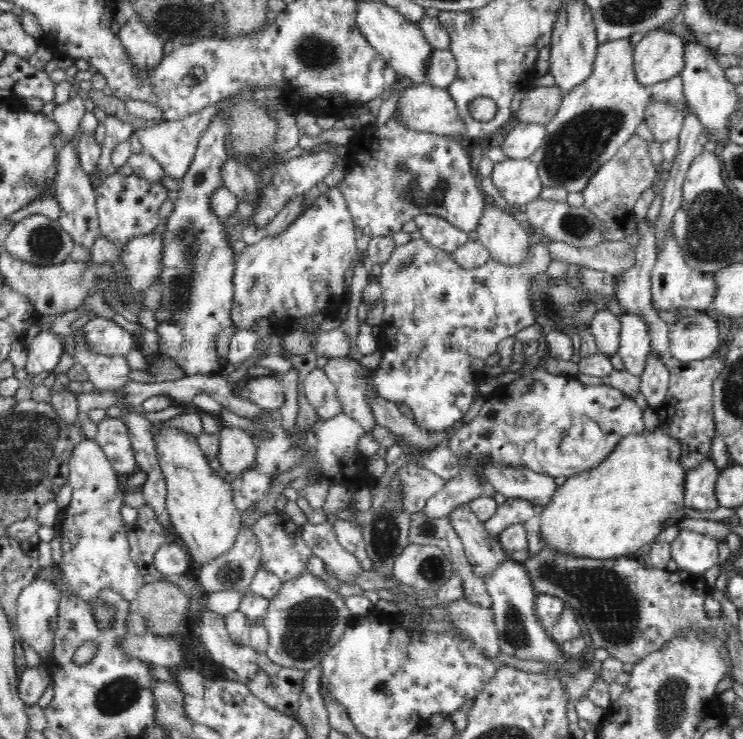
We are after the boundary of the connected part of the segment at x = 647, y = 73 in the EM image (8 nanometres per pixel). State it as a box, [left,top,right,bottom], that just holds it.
[634,29,685,86]

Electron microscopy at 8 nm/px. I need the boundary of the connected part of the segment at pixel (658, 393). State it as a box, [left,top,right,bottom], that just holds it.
[639,354,670,409]

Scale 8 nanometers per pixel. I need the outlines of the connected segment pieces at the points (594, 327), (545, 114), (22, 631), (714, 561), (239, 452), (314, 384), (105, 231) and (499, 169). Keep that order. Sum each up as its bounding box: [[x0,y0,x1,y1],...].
[[589,308,620,355],[516,85,564,125],[17,579,62,656],[670,529,720,574],[217,427,258,476],[303,367,343,420],[94,172,169,254],[491,157,544,209]]

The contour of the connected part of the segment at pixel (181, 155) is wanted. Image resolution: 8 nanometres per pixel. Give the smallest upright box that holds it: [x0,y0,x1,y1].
[135,99,229,180]

